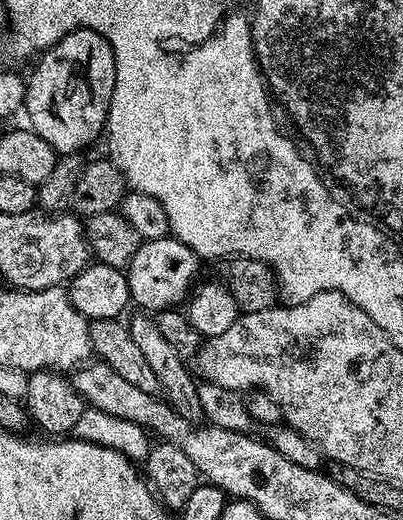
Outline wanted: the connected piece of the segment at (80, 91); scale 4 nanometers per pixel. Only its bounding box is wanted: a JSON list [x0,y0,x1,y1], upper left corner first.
[24,29,116,153]

